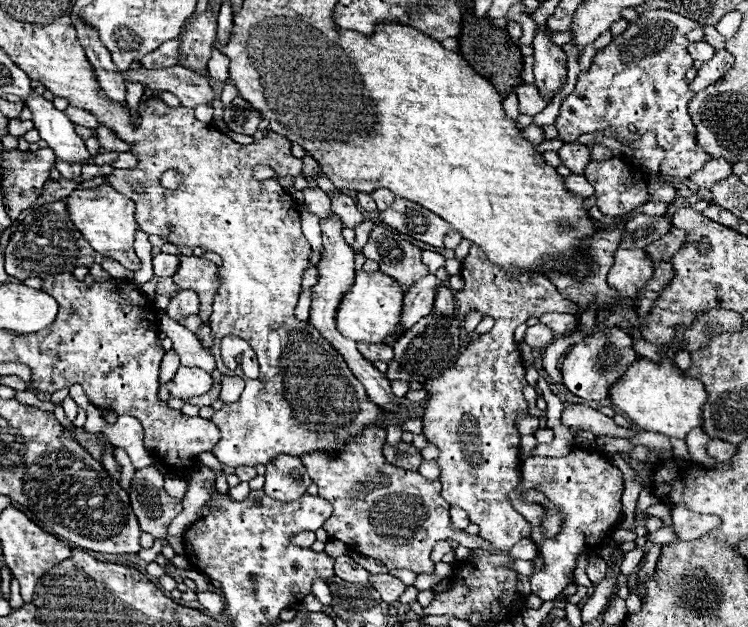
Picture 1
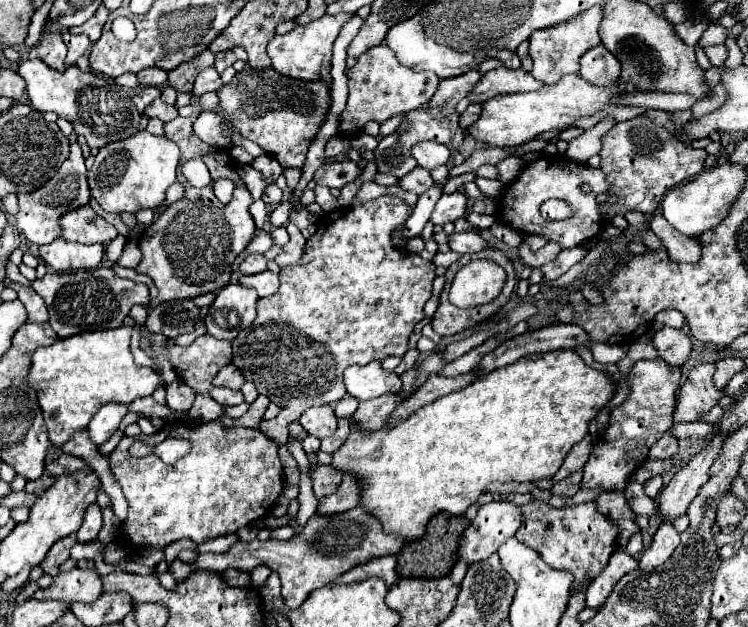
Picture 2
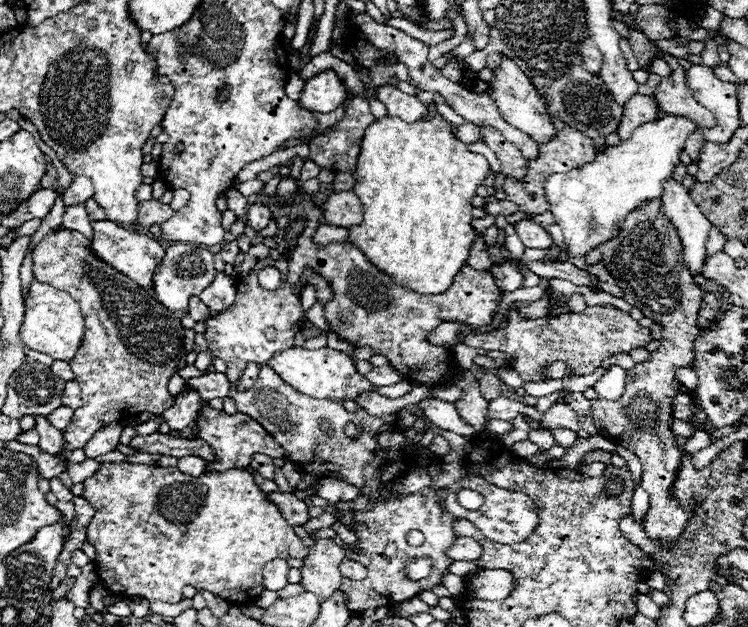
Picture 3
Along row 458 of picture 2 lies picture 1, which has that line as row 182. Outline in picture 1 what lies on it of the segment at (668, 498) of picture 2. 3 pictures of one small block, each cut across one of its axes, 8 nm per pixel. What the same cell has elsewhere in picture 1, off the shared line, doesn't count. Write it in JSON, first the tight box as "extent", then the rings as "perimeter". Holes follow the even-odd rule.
{"extent":[690,158,732,190],"perimeter":[[[712,158],[690,176],[690,182],[694,182],[702,190],[708,190],[714,182],[728,178],[730,174],[732,174],[732,166],[724,158]]]}

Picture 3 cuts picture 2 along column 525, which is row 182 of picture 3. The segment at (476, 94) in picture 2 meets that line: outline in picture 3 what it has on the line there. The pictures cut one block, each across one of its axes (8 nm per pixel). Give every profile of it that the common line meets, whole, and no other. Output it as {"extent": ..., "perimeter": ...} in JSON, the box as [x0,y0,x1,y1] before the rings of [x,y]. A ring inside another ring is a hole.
{"extent":[64,176,94,206],"perimeter":[[[74,176],[72,184],[64,192],[64,204],[66,206],[70,206],[70,204],[82,204],[82,202],[86,202],[92,196],[94,196],[92,180],[86,178],[86,176]]]}

